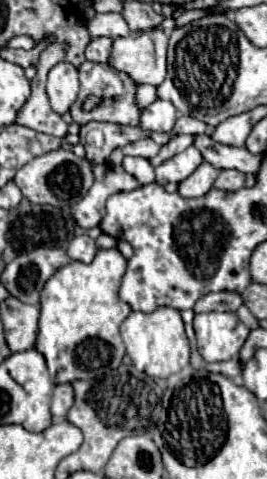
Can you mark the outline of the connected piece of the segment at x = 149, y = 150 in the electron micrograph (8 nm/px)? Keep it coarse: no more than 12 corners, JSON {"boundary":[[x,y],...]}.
{"boundary":[[152,138],[124,146],[128,156],[154,158],[160,146]]}

